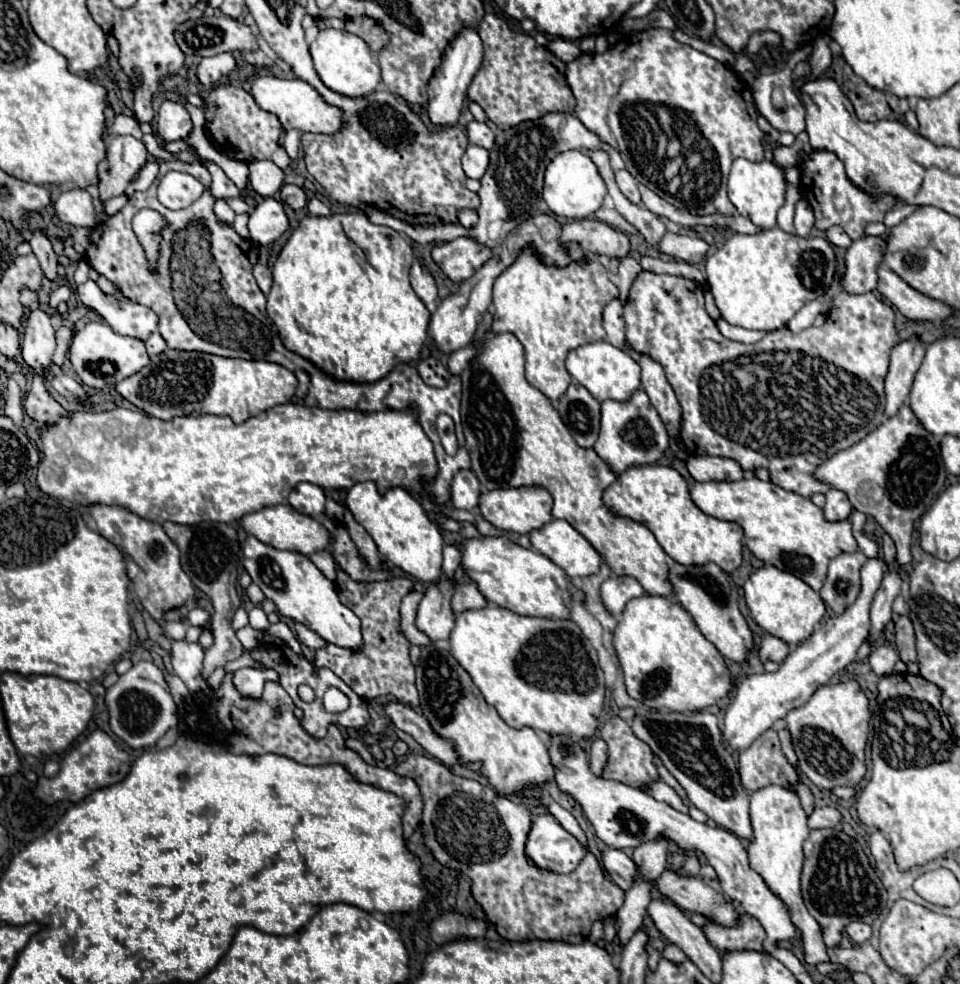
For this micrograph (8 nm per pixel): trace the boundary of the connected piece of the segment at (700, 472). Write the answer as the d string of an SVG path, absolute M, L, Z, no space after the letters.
M689 456L687 470L697 482L707 482L707 480L721 482L721 480L743 478L741 466L735 460L721 458L721 456Z

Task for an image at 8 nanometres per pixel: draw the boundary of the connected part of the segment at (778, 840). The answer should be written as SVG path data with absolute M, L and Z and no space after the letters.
M767 786L759 792L751 794L751 826L753 826L753 840L747 844L749 864L755 872L761 874L769 890L781 898L789 910L793 924L801 930L803 944L805 944L805 960L809 964L827 962L829 956L825 952L825 944L819 932L817 920L809 914L801 898L801 864L803 864L803 842L809 836L807 828L807 814L797 798L795 792L787 792L779 786Z

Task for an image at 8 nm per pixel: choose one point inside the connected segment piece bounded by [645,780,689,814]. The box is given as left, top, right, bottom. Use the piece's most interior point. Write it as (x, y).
(664, 792)

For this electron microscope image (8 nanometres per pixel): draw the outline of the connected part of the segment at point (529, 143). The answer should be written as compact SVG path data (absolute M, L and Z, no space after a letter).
M549 112L537 120L523 122L517 128L513 126L507 130L497 130L497 140L491 150L491 162L489 162L485 176L481 178L481 190L479 190L481 206L477 210L479 222L475 228L457 228L457 226L447 226L447 224L415 226L415 224L403 222L399 218L393 218L387 212L379 212L375 208L369 208L365 204L361 204L359 208L369 216L369 220L373 224L385 224L419 244L451 242L457 236L475 236L475 240L479 240L481 244L487 244L489 248L495 250L505 240L507 232L511 232L521 222L525 222L533 214L537 214L537 208L541 202L541 190L543 190L543 172L545 172L547 164L557 154L567 152L567 150L585 150L585 152L603 150L609 154L613 170L623 168L623 160L621 160L619 152L615 148L611 148L607 142L603 142L599 136L595 136L595 132L587 130L573 112Z

